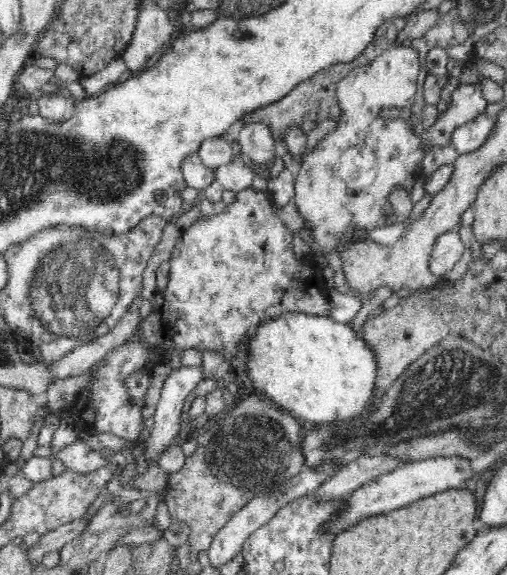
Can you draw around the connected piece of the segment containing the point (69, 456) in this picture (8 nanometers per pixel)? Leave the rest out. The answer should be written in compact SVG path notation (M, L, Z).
M77 438L76 442L63 448L63 450L59 450L59 452L54 452L51 446L39 445L35 448L33 455L51 460L61 460L67 469L79 474L89 474L89 472L93 472L93 470L97 470L107 464L107 459L103 457L103 454L90 448L80 438Z

